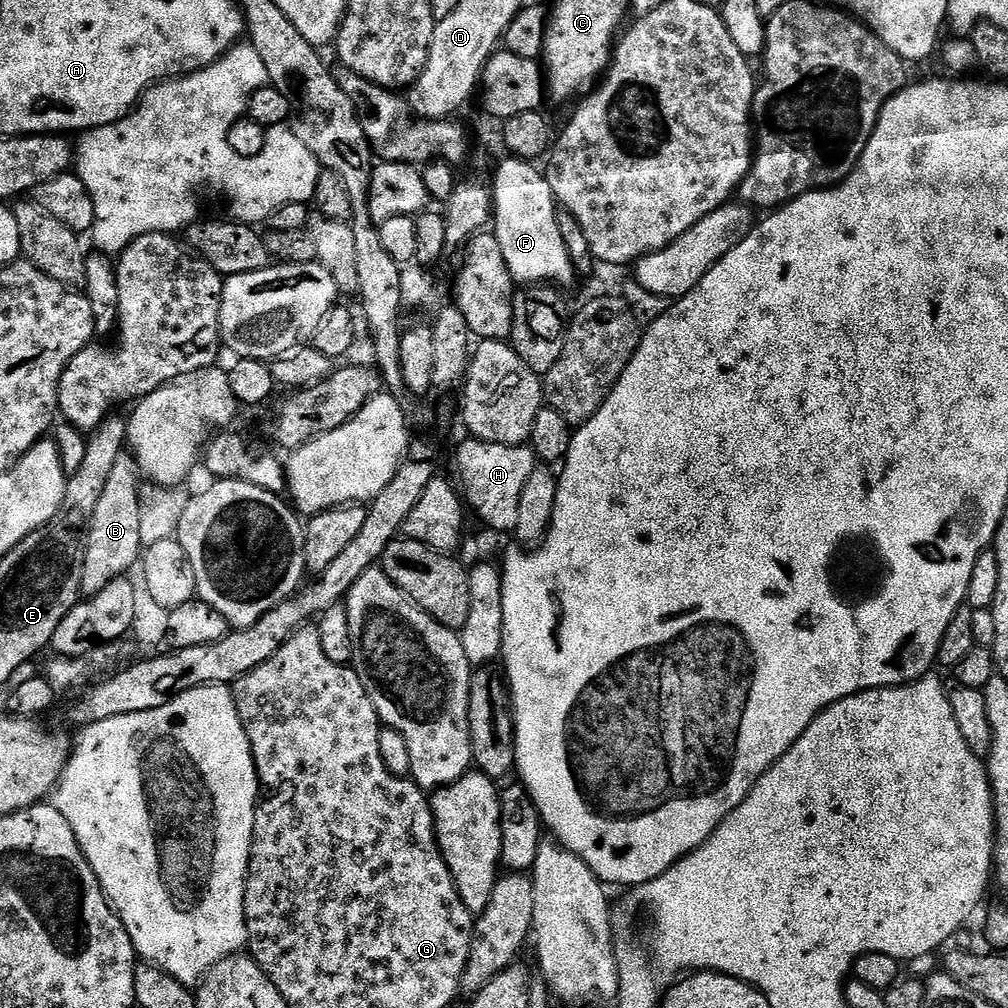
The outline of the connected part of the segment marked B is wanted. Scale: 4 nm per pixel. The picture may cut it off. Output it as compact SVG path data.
M125 454L114 462L114 471L111 472L106 487L102 489L102 495L98 498L98 507L94 510L94 518L90 518L88 537L84 543L84 561L82 562L82 582L80 583L81 597L87 598L99 594L110 582L119 580L129 575L132 567L137 567L142 556L142 549L145 547L140 533L140 510L142 493L140 494L142 477L140 468L131 455Z

